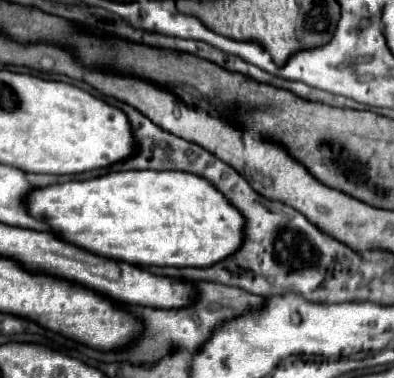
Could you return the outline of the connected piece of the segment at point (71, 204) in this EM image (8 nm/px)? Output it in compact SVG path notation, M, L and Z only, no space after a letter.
M119 171L87 181L51 185L35 189L27 199L27 209L33 217L51 225L65 241L95 255L131 265L209 267L237 253L237 247L243 245L245 217L205 177L183 171Z

